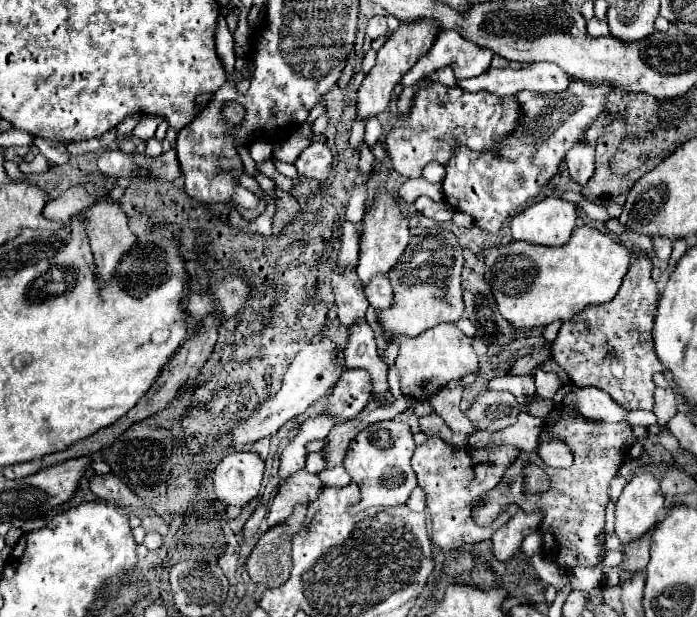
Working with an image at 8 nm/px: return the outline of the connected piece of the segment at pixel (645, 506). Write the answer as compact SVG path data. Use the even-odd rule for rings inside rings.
M636 474L616 502L616 536L622 542L644 536L662 516L664 496L652 474Z

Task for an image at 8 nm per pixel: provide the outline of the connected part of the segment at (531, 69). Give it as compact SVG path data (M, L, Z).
M534 62L522 70L512 68L490 68L482 76L470 78L470 80L458 80L460 88L466 88L468 92L488 90L498 96L514 96L522 90L532 92L564 92L570 84L570 78L562 68L556 64L546 62Z

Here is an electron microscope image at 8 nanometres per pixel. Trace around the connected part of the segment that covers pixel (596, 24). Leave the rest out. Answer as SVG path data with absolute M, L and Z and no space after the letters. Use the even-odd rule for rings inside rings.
M592 18L588 22L588 30L590 30L590 36L608 36L608 24L606 20L598 20L598 18Z

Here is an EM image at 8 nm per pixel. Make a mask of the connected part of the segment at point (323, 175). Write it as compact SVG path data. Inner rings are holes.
M312 144L312 146L308 146L300 154L300 158L296 160L298 174L302 174L306 178L316 178L320 182L328 180L330 164L332 164L332 154L330 154L330 150L324 144Z

